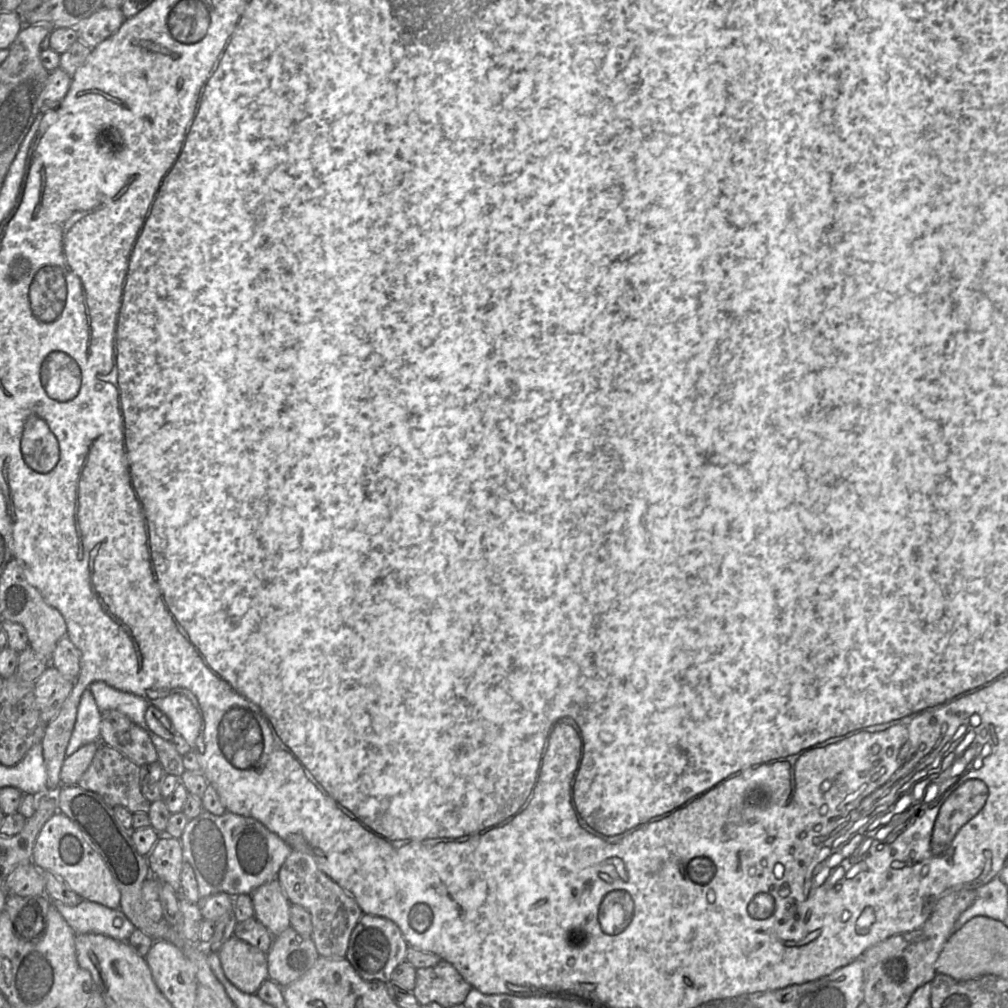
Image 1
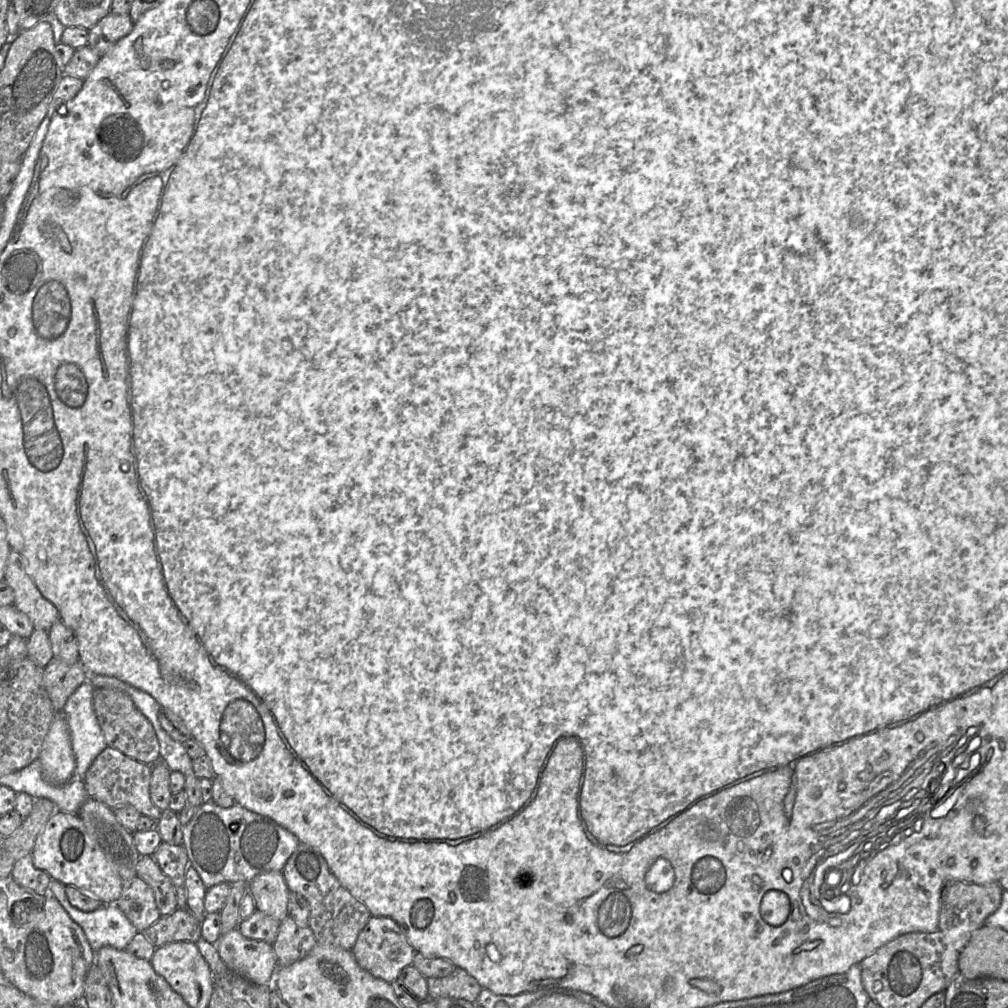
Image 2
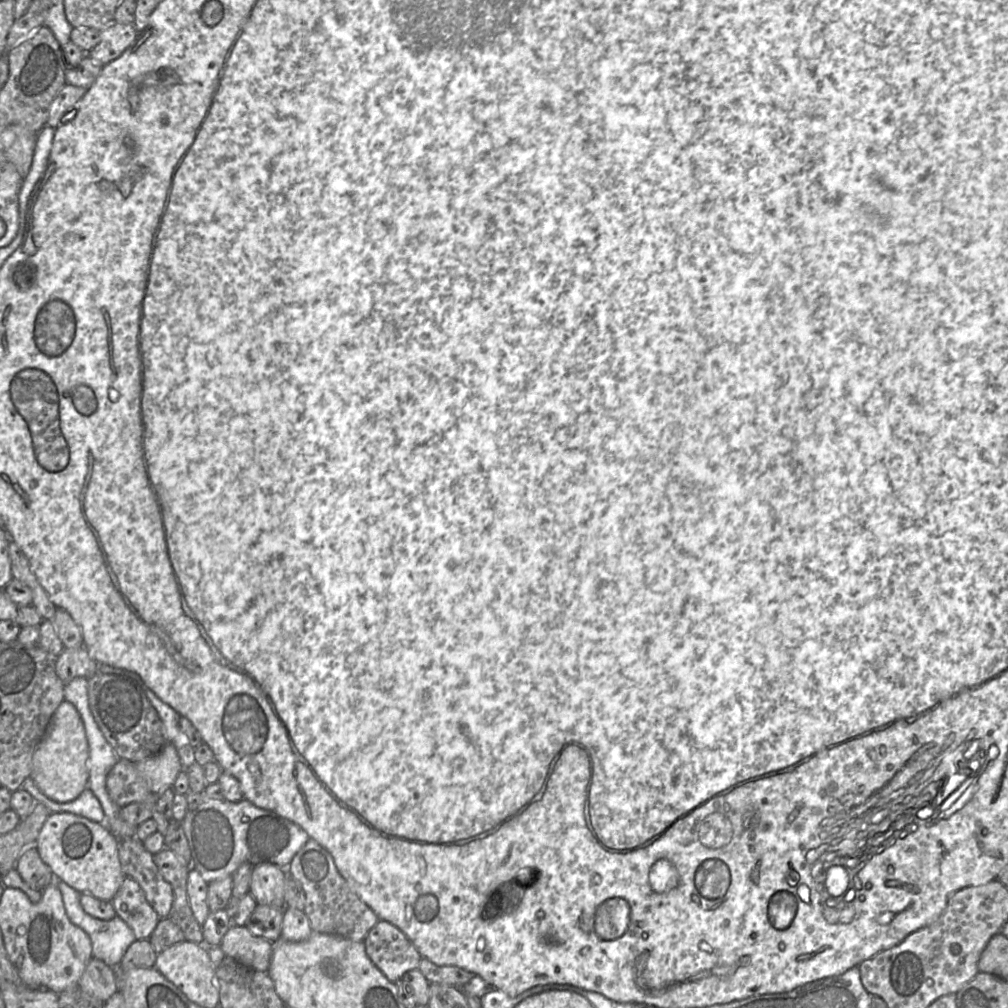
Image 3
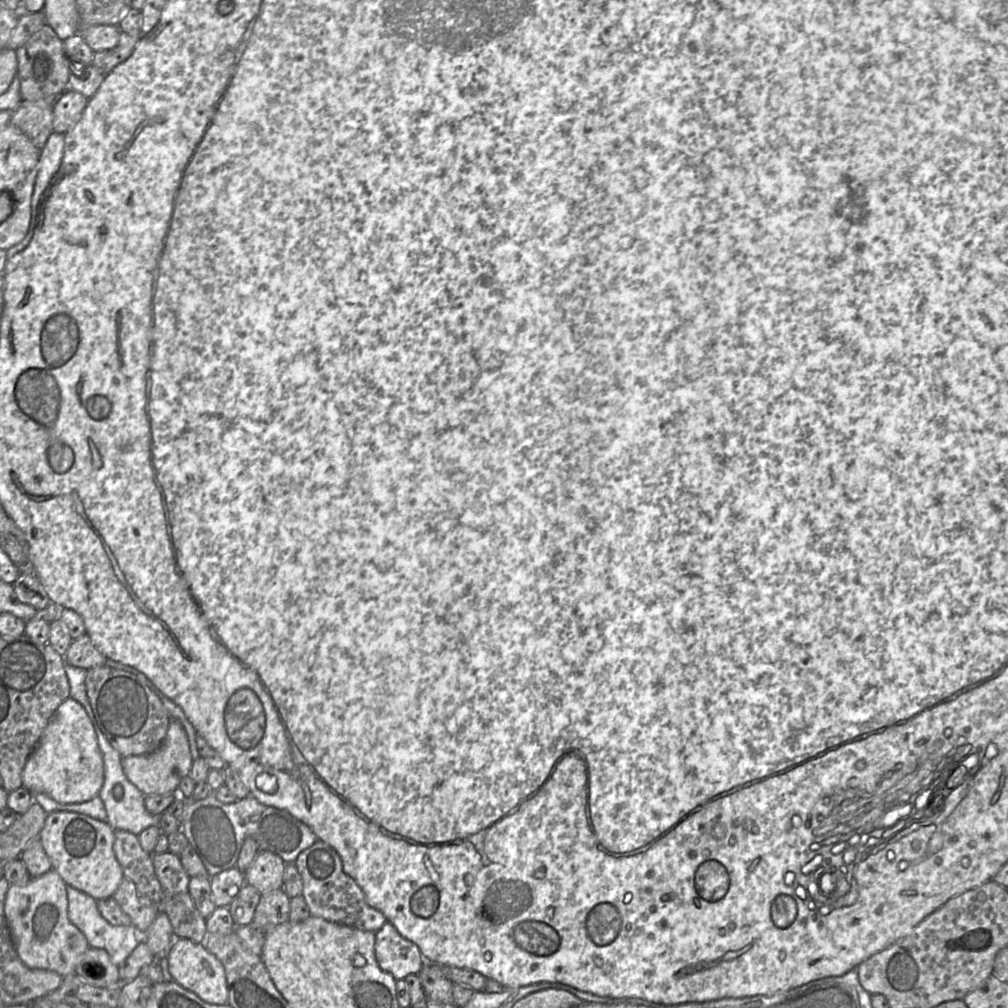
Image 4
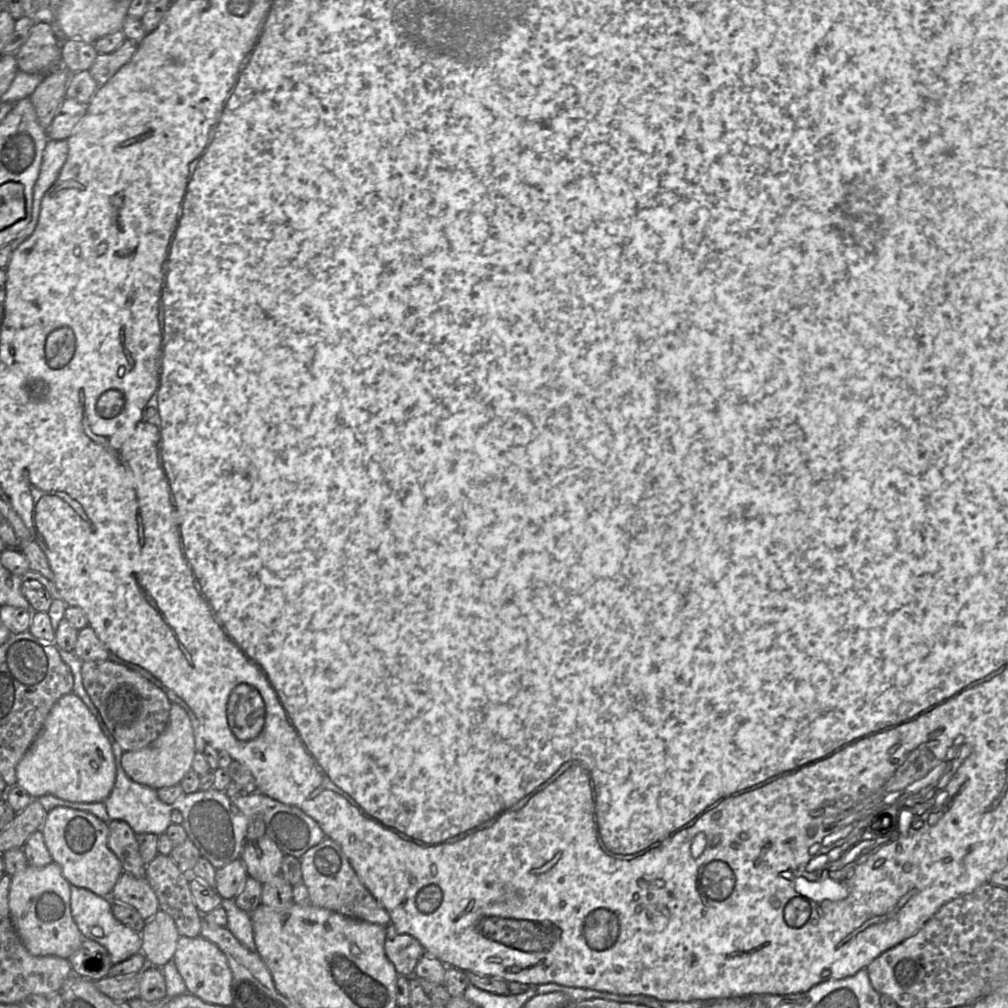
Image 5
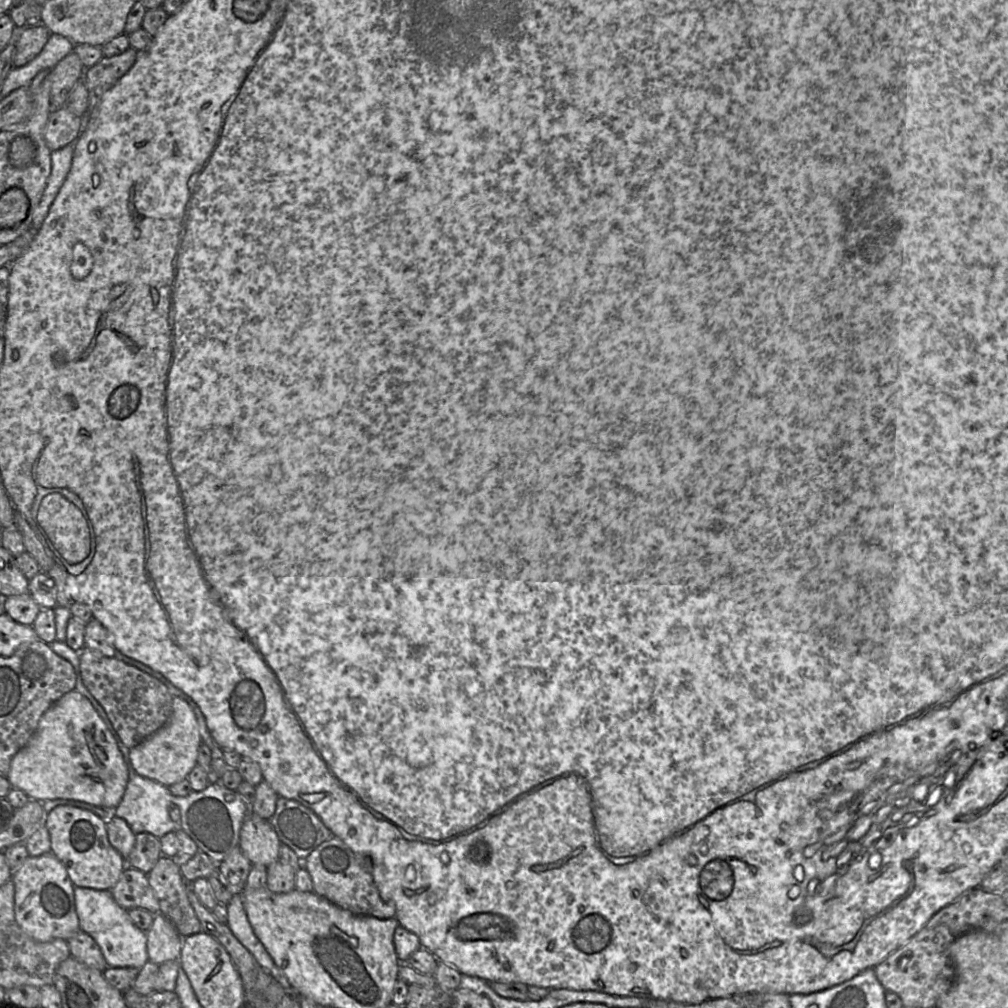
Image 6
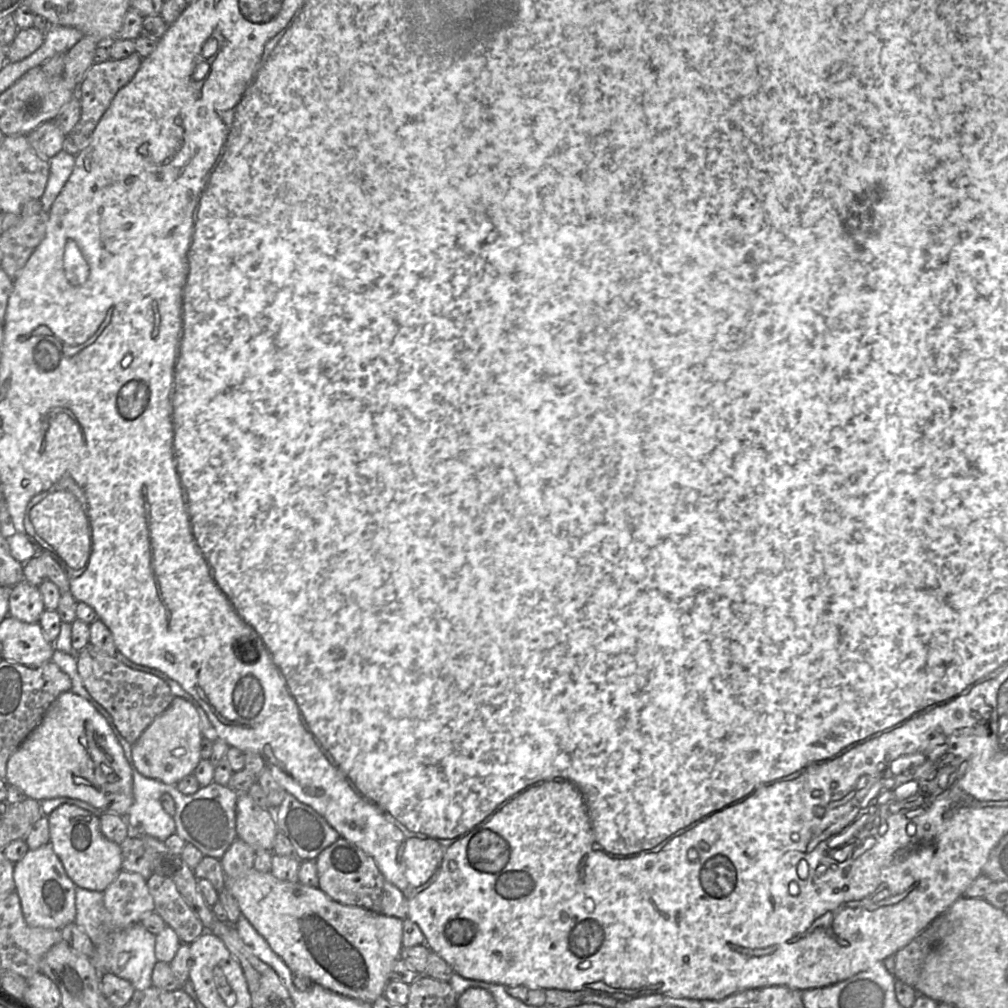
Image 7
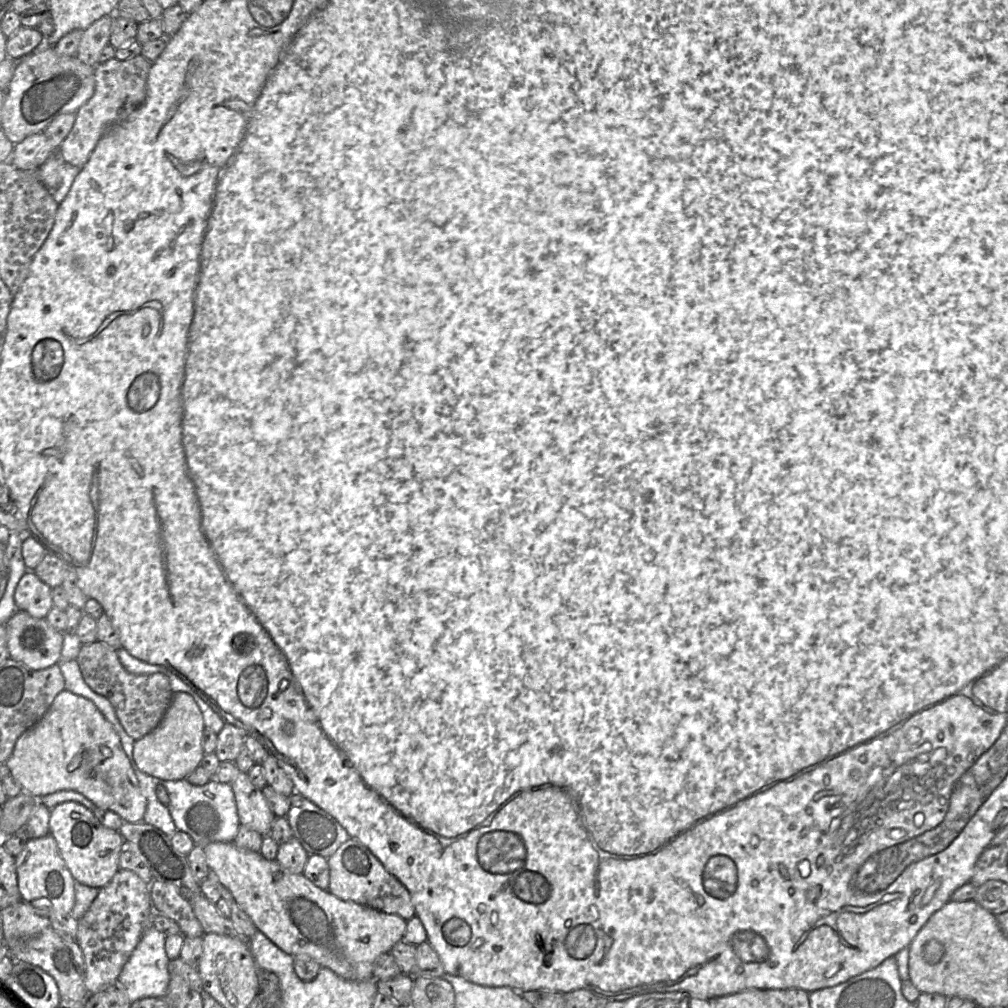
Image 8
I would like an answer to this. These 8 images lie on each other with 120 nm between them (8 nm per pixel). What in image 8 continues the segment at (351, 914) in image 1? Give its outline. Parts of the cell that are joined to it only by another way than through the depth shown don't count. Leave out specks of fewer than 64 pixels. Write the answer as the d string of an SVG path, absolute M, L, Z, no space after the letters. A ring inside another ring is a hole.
M350 838L327 860L329 865L328 891L336 897L388 914L397 914L406 921L415 916L415 908L406 887L360 841Z

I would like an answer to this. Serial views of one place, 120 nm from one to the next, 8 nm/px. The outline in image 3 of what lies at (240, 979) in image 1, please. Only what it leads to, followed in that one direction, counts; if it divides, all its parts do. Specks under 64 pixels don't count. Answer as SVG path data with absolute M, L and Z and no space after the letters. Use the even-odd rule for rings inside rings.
M231 924L219 946L226 955L246 967L261 972L269 970L274 943L253 935L246 926Z

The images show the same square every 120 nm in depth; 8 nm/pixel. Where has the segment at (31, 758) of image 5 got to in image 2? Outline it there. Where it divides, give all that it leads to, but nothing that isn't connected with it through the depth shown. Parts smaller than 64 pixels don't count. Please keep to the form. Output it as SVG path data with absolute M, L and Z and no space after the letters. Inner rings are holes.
M63 711L55 712L39 760L43 779L53 786L63 786L75 776L70 728Z

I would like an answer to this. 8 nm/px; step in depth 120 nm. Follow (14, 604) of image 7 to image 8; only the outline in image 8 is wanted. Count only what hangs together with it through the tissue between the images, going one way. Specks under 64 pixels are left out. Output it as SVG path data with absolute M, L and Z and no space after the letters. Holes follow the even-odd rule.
M26 571L14 594L17 611L24 611L35 618L46 618L53 608L52 588L33 571Z

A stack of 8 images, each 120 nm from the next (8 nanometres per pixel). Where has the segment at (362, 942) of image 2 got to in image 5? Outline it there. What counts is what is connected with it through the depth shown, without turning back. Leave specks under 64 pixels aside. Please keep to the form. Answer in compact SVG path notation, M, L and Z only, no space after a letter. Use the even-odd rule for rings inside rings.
M392 923L386 926L384 950L398 975L413 976L417 962L424 954L421 944L409 934L400 934Z

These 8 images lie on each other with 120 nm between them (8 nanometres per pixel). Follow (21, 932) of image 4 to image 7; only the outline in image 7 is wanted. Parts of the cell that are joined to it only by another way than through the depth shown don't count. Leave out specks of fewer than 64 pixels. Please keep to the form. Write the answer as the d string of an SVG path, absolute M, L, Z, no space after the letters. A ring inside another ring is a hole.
M50 844L35 850L29 850L18 862L14 863L14 882L24 919L31 927L61 929L75 922L76 918L76 886L66 874L64 867Z

